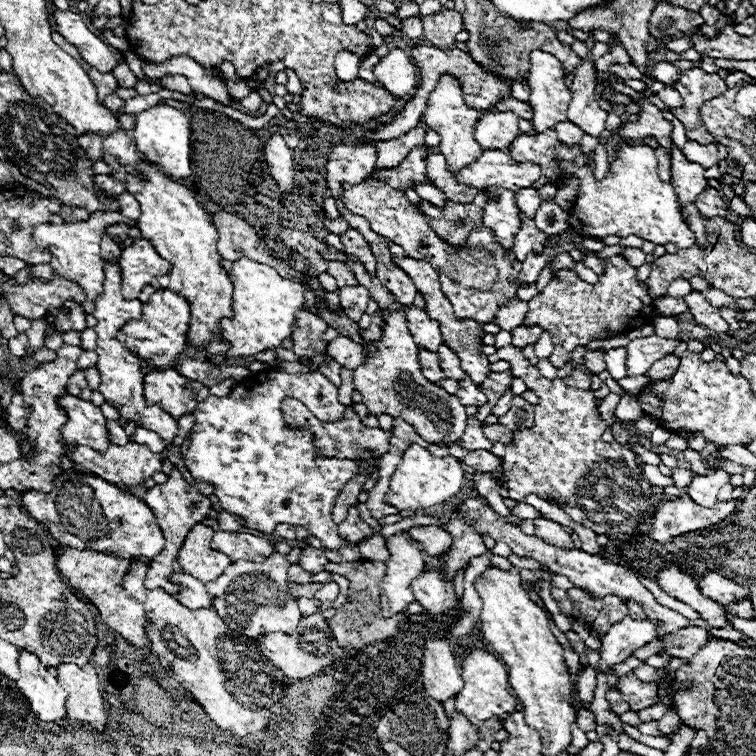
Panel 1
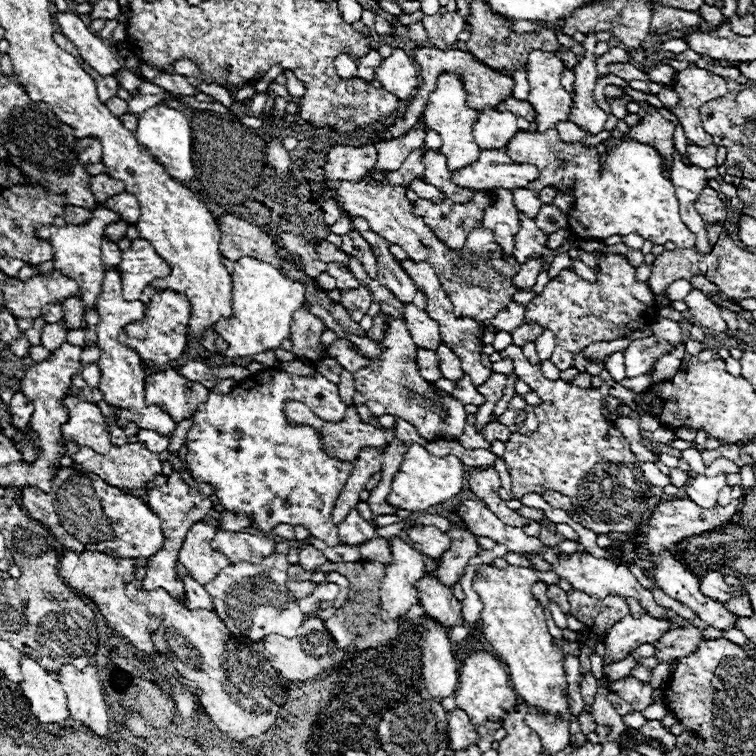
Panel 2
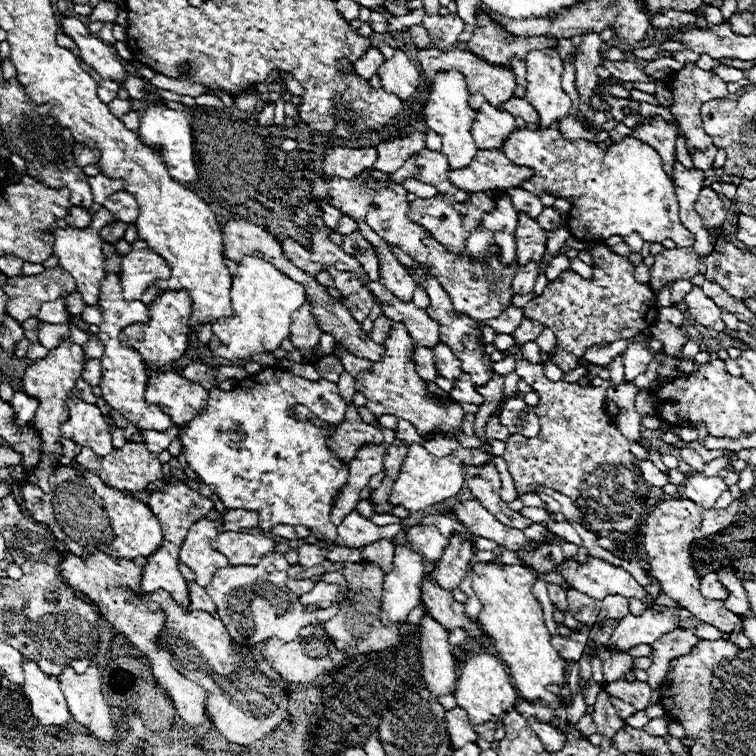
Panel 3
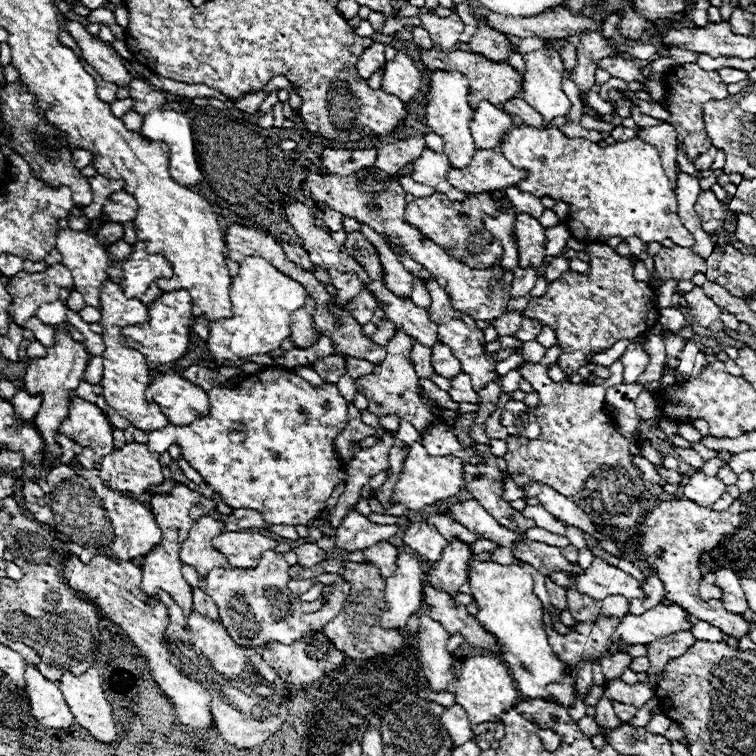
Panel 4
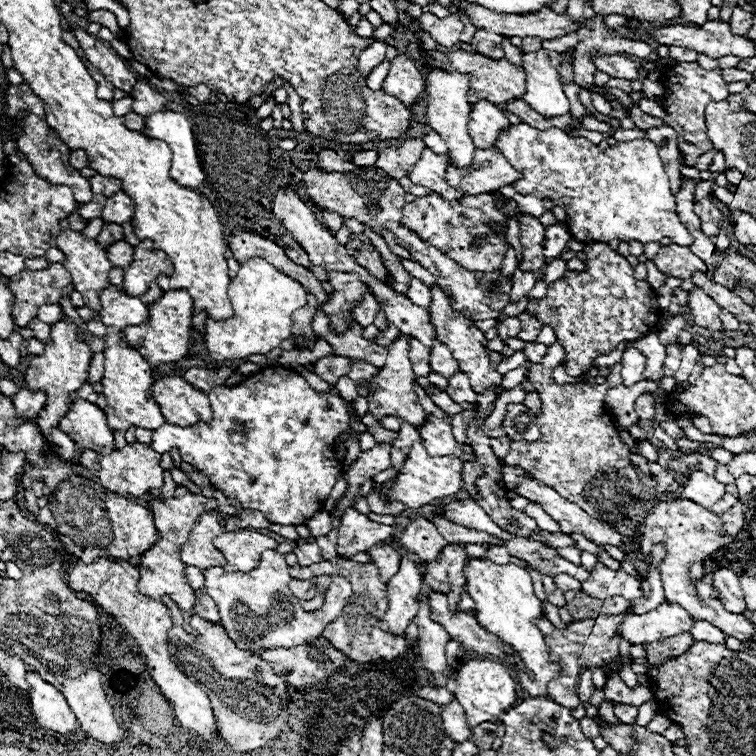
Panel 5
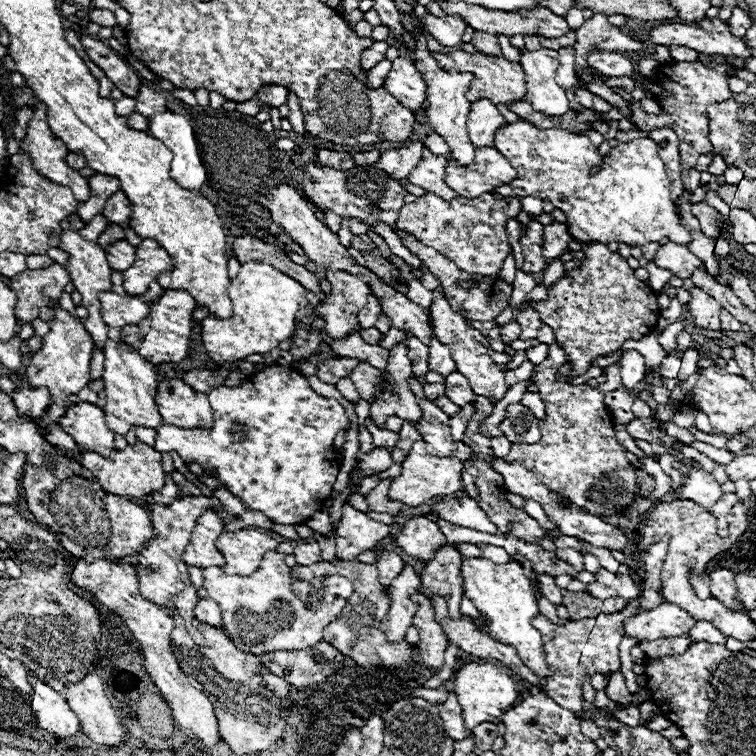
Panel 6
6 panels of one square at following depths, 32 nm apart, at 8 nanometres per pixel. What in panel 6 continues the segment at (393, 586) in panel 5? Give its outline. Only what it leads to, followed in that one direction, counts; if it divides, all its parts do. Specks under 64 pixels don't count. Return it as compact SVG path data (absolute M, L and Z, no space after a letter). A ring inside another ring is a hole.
M404 562L402 572L392 580L388 594L390 594L390 610L386 618L380 622L380 630L392 640L404 640L408 626L412 624L412 618L418 610L418 604L412 602L412 594L420 592L422 580L416 570Z

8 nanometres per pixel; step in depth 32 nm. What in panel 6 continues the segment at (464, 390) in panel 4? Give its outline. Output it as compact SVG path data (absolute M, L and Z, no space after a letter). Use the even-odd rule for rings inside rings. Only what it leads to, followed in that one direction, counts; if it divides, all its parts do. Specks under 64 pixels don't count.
M454 372L454 374L446 376L446 396L458 406L464 406L464 404L476 400L476 394L468 386L466 376L460 374L460 372Z

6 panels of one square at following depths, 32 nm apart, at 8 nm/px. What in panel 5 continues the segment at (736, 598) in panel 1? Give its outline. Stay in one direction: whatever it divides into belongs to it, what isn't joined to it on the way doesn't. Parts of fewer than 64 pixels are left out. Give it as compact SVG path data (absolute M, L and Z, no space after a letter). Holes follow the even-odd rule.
M708 574L708 582L698 580L696 588L698 588L700 598L718 598L718 592L712 588L712 574Z

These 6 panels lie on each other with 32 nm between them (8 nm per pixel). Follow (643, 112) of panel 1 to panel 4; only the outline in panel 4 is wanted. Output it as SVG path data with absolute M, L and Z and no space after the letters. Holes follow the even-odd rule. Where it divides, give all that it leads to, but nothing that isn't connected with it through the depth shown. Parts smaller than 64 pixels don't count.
M660 120L656 126L638 128L638 138L656 146L656 150L662 156L664 170L668 172L668 178L672 180L672 186L676 188L676 166L678 166L678 162L676 162L676 144L678 144L676 128L672 128L670 124Z

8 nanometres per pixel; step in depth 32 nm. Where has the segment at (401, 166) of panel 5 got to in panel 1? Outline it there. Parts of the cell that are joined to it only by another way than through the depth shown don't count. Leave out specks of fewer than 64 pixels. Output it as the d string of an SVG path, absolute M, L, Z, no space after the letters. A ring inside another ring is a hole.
M418 126L406 134L400 134L398 138L376 144L378 168L394 168L394 164L400 164L400 160L404 160L404 156L408 156L408 152L412 148L416 148L424 142L424 134L426 134L426 130Z

